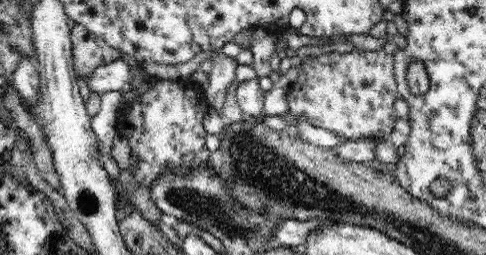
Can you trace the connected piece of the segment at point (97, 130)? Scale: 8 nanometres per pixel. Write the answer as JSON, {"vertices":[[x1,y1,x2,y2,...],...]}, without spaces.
{"vertices":[[110,91,102,94,101,109,90,120,92,131,99,139,103,168,105,168,112,181,119,180,119,182,121,181,121,172,110,153,114,136,118,134,118,125,121,117,119,105,121,100,122,93,120,92]]}

